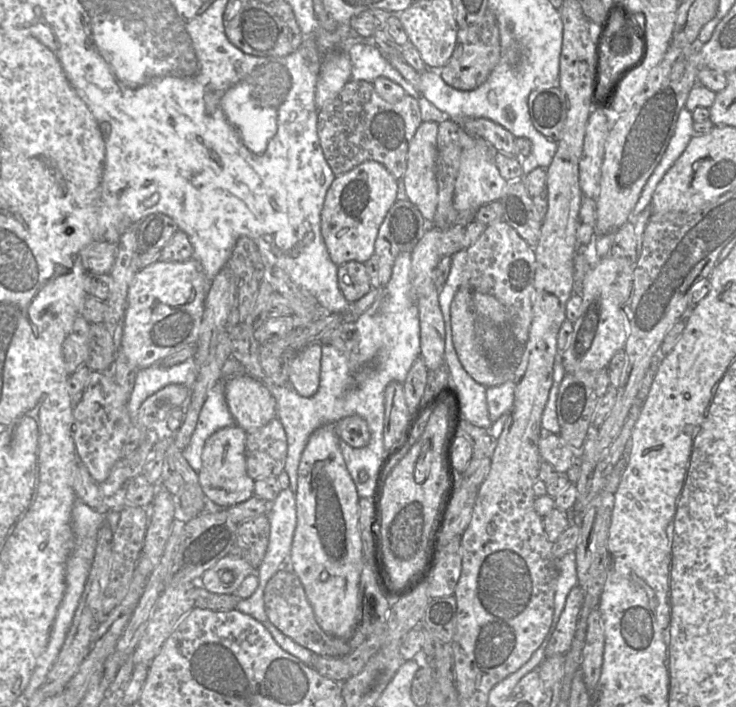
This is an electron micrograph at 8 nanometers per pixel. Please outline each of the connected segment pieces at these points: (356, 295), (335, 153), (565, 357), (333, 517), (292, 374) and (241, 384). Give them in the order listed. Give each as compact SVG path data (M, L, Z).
M349 261L338 268L338 285L349 303L362 299L372 288L364 263Z
M350 80L318 111L317 133L323 154L336 176L373 160L400 179L407 168L408 146L422 123L418 100L407 94L395 103L381 98L372 82Z
M602 258L587 273L581 286L581 314L576 319L566 350L560 352L566 374L605 369L612 357L623 350L628 336L625 305L633 282L634 265L626 258Z
M326 424L311 434L302 452L295 491L297 524L289 559L319 626L331 636L349 639L359 624L359 580L364 557L359 529L360 497L346 467L339 440L334 424Z
M311 343L306 349L288 357L288 384L303 397L313 396L319 388L322 344Z
M248 374L231 377L225 383L225 399L235 424L246 432L256 430L276 417L276 402L267 386Z

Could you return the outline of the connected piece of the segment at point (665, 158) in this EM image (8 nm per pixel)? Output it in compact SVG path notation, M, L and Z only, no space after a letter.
M683 107L677 118L674 133L669 144L654 171L648 178L640 197L631 212L631 217L640 214L645 209L650 210L653 193L666 172L675 164L694 136L692 111Z

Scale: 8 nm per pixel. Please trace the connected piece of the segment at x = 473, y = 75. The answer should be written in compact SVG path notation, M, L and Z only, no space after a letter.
M492 11L467 27L458 31L456 45L449 61L439 70L442 79L451 87L469 91L482 85L499 63L502 56L500 33L497 19Z

